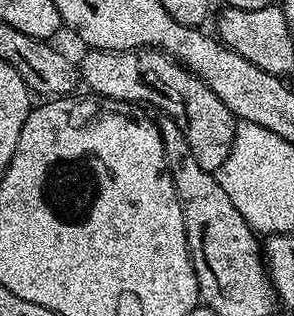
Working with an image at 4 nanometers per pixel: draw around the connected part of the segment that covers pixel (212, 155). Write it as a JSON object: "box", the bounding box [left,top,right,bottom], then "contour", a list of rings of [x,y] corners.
{"box":[79,50,237,174],"contour":[[[89,50],[80,61],[79,76],[83,84],[93,91],[90,93],[98,97],[128,102],[130,105],[150,104],[158,108],[158,113],[176,120],[187,138],[187,146],[191,146],[191,154],[195,154],[195,162],[199,162],[205,172],[216,174],[223,162],[227,162],[237,129],[233,112],[223,106],[221,99],[202,80],[178,64],[173,57],[160,50]]]}

